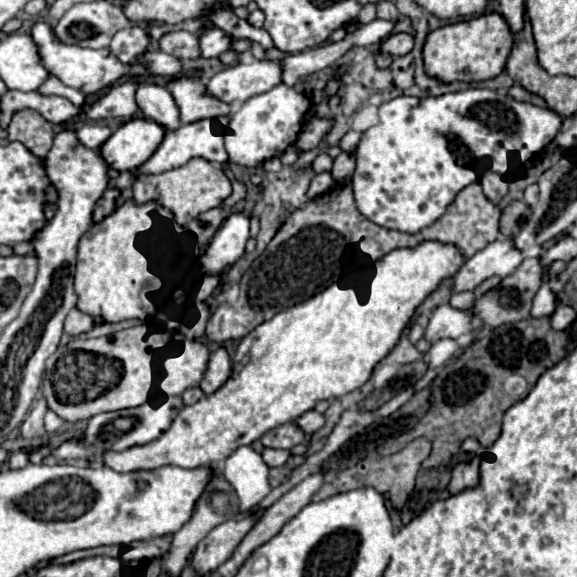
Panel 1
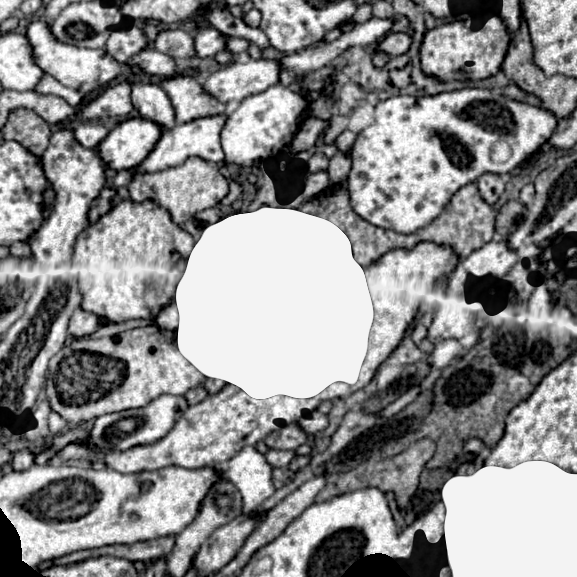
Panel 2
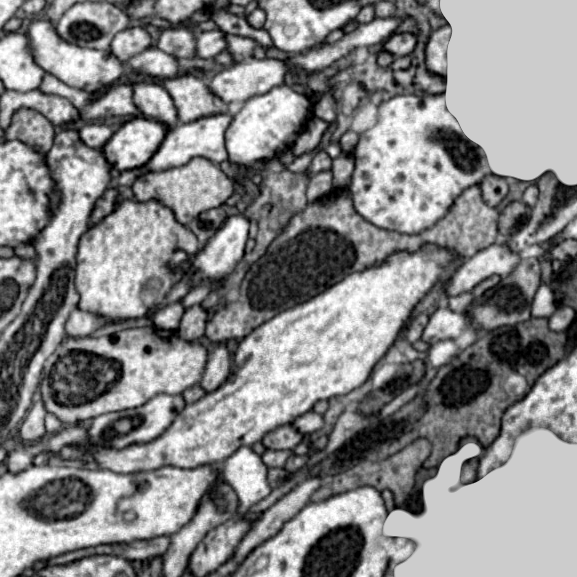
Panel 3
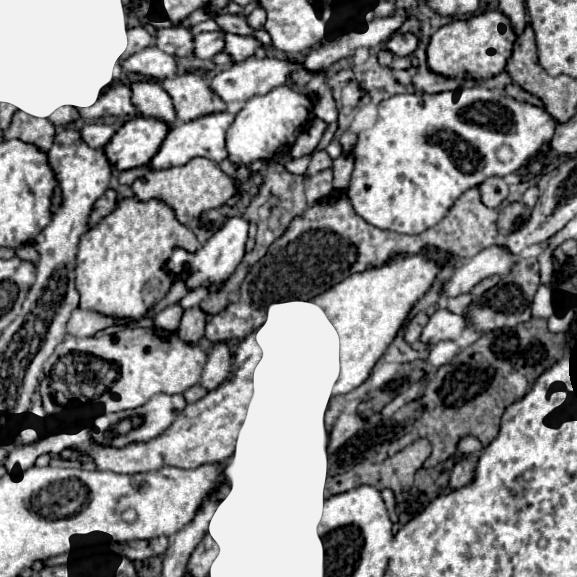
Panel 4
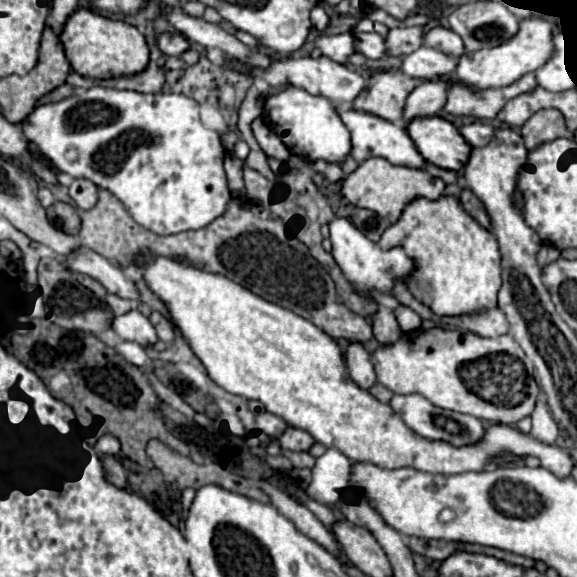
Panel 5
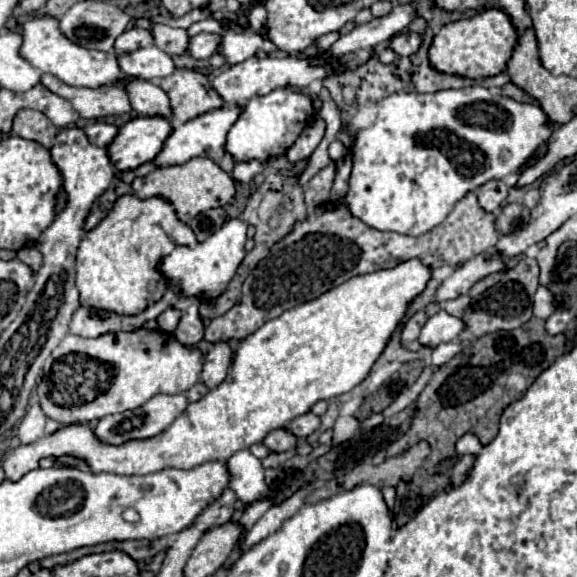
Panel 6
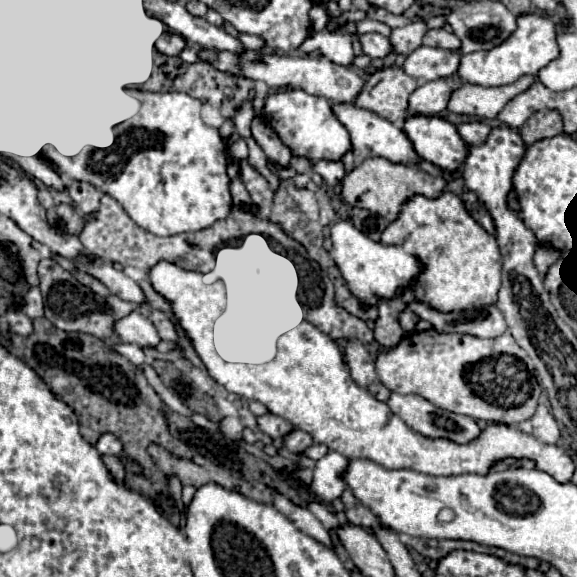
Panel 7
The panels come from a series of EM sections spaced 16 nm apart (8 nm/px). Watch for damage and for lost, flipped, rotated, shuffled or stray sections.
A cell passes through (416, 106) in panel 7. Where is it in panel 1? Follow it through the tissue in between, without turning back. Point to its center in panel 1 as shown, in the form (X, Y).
(154, 100)

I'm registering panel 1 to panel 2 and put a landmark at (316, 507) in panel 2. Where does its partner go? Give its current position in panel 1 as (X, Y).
(312, 507)

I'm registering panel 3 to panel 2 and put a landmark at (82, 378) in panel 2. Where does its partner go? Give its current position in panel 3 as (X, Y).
(78, 378)

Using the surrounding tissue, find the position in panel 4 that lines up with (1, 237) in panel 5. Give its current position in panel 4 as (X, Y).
(575, 237)

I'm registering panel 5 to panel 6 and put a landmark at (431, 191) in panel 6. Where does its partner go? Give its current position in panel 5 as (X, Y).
(145, 191)

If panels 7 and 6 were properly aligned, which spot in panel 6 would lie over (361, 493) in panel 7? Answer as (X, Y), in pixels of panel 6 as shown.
(215, 493)

